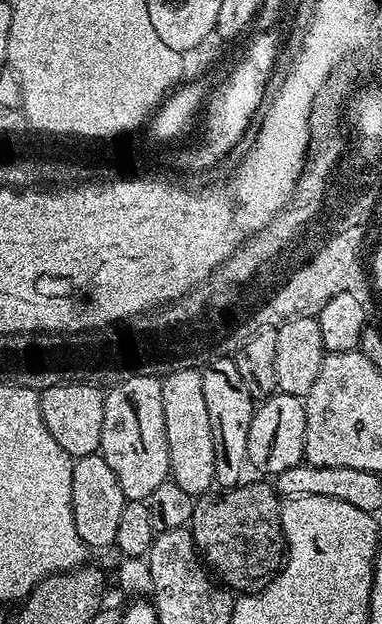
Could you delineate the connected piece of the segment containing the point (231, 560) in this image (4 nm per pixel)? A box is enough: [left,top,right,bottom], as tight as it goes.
[190,481,285,595]

